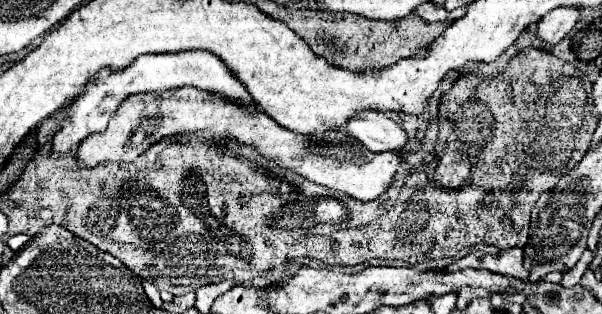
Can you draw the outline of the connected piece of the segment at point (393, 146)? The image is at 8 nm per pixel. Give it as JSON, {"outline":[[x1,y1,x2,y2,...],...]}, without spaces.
{"outline":[[362,110,354,114,346,122,344,130,372,152,398,150,408,142,406,132,394,120,386,118,384,112,376,110]]}

